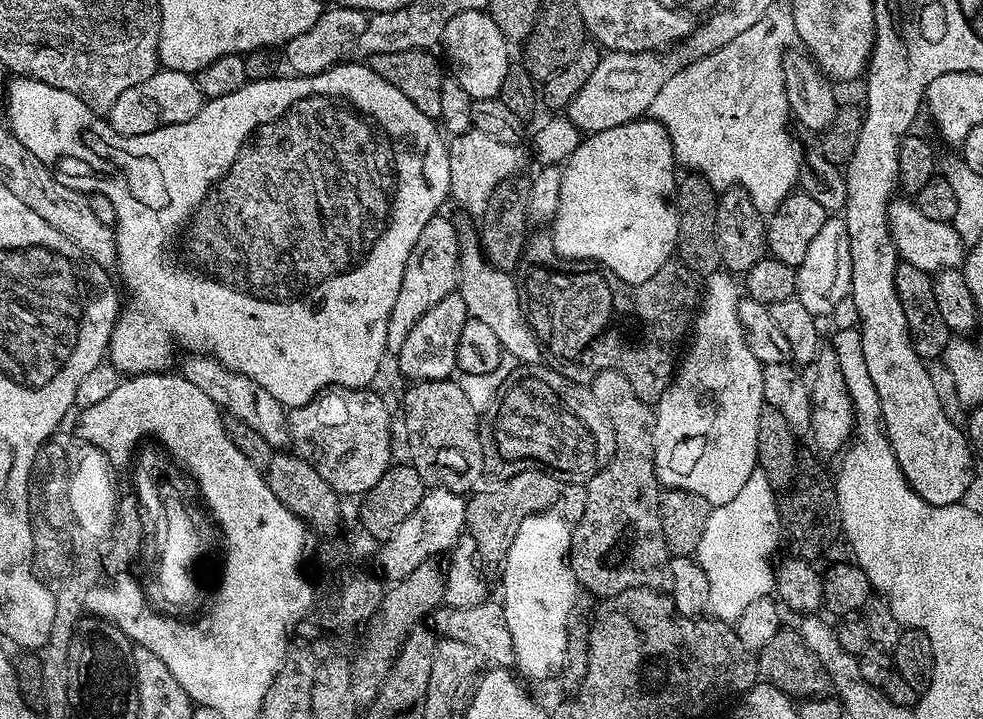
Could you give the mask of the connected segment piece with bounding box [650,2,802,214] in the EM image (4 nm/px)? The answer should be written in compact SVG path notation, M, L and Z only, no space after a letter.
M777 2L774 6L770 6L770 10L766 10L766 14L762 14L762 18L758 22L754 22L754 26L750 26L750 30L738 34L738 38L734 38L734 42L726 42L726 46L722 46L722 50L714 50L714 54L704 56L701 60L685 63L685 68L683 65L682 70L678 70L664 83L662 90L658 90L658 98L654 98L650 109L651 119L657 120L670 134L670 142L676 155L676 163L681 169L700 173L706 178L706 182L710 182L710 186L717 190L735 187L744 188L746 194L750 194L756 209L765 214L778 210L781 202L797 187L796 179L800 176L800 170L802 171L802 152L800 148L799 150L796 149L796 140L792 137L791 130L788 129L790 113L786 96L786 82L784 81L784 53L789 51L796 43L796 26L791 3Z

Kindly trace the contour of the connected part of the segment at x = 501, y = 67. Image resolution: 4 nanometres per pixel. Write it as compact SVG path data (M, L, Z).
M467 11L452 18L449 25L443 30L443 38L440 44L450 62L448 68L450 72L452 70L453 79L459 82L459 85L470 94L473 100L490 100L499 97L502 82L504 82L504 76L506 76L512 62L512 57L508 54L508 51L510 51L508 41L487 11Z

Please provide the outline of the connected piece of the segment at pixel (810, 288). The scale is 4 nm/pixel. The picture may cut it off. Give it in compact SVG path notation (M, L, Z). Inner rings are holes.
M830 218L818 230L814 242L806 249L806 258L795 265L796 294L794 299L802 302L806 310L817 318L831 317L835 307L849 299L852 290L852 259L850 258L850 238L843 219Z

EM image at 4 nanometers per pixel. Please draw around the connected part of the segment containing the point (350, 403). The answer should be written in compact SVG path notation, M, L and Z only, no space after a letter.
M331 387L315 396L309 404L303 404L288 412L288 438L291 447L304 460L311 461L318 474L345 497L368 492L386 474L393 463L392 457L392 416L378 393L368 388Z

